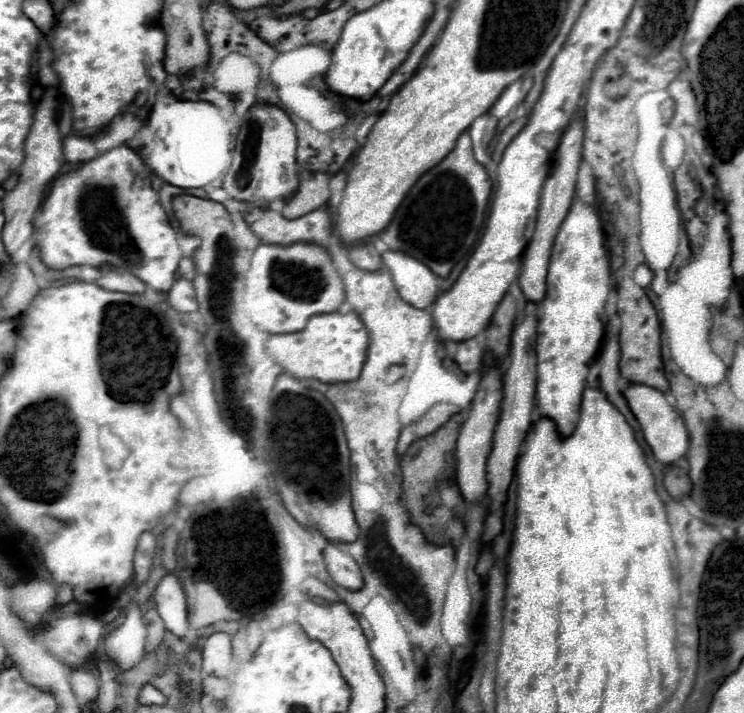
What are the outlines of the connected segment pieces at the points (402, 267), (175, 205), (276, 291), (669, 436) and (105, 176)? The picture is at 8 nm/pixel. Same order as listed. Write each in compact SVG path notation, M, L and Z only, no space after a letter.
M386 251L382 253L382 257L384 267L390 271L396 289L406 303L426 309L436 301L440 293L438 277L424 263L400 251Z
M176 195L172 197L172 209L174 209L174 217L180 223L180 229L188 235L194 235L198 239L202 239L202 245L198 247L198 251L194 253L194 261L198 271L204 269L210 271L208 259L212 257L212 249L216 247L216 243L224 237L228 237L228 225L232 225L230 213L226 211L226 207L222 203L216 203L212 199L202 199L202 197L194 197L194 195Z
M260 243L246 273L244 309L252 323L266 333L302 331L312 315L332 313L344 303L344 283L330 253L316 243Z
M634 383L634 385L628 385L624 389L624 397L628 401L630 411L634 413L634 417L642 425L642 433L644 433L646 443L650 445L654 457L662 465L672 465L674 461L678 461L680 457L686 455L686 451L688 451L688 431L682 423L682 417L674 411L674 407L666 401L666 397L658 389Z
M132 147L110 149L78 169L56 177L40 205L40 213L34 217L32 241L40 247L40 259L44 259L44 265L54 271L64 271L74 265L90 265L100 269L108 263L128 269L156 291L168 291L172 287L178 261L182 259L178 231L170 225L170 219L158 201L146 163Z

